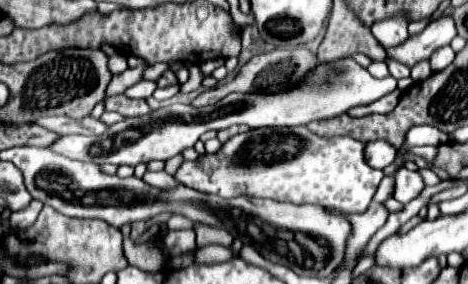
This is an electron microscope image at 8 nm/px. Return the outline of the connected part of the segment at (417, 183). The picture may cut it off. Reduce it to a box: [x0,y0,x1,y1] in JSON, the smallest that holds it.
[393,167,425,203]

